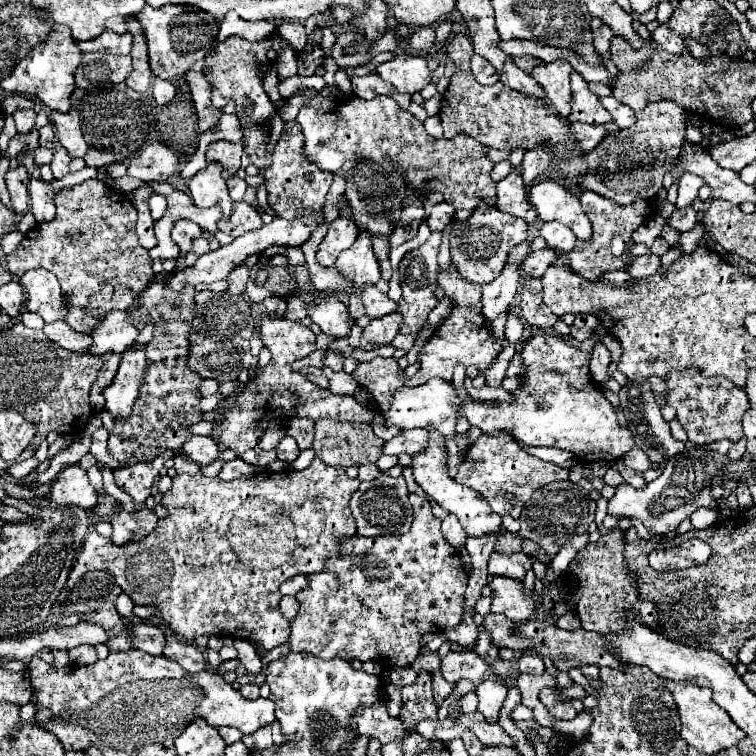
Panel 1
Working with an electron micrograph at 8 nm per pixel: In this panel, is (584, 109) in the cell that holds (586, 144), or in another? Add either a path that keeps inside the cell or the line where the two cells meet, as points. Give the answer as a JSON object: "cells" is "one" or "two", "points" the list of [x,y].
{"cells":"two","points":[[570,123],[584,122],[589,124],[601,125]]}

